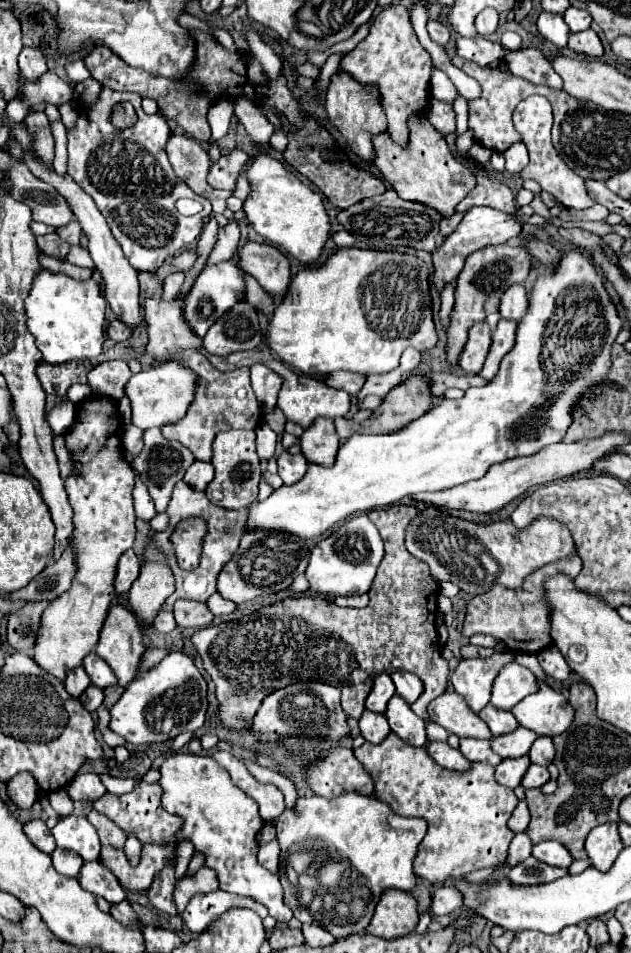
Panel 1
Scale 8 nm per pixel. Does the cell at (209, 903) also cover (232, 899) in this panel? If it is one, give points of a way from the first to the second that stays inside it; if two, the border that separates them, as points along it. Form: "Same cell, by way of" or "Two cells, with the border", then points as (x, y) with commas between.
Same cell, by way of (220, 900)

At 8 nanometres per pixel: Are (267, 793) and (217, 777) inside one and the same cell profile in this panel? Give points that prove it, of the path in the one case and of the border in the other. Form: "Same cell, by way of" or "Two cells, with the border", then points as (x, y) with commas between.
Two cells, with the border (211, 757), (221, 768), (224, 768), (229, 773), (233, 784), (238, 786), (257, 803), (259, 814), (264, 823)

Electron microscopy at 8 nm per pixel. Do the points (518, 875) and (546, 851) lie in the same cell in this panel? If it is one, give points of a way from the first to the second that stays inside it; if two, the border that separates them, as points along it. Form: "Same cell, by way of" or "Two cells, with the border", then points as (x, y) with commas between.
Two cells, with the border (532, 855), (535, 858), (537, 858), (537, 860), (540, 860), (541, 862), (548, 864), (549, 866), (568, 869)

